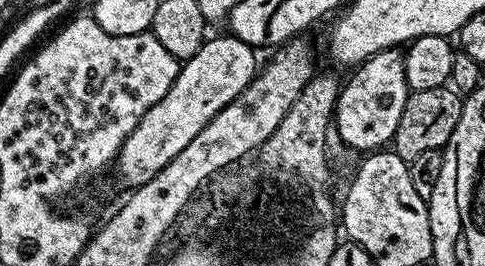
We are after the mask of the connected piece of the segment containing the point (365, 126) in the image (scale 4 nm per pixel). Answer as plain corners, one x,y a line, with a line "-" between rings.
399,47
377,52
358,66
341,87
334,126
341,140
356,150
374,152
391,143
409,96
404,53

